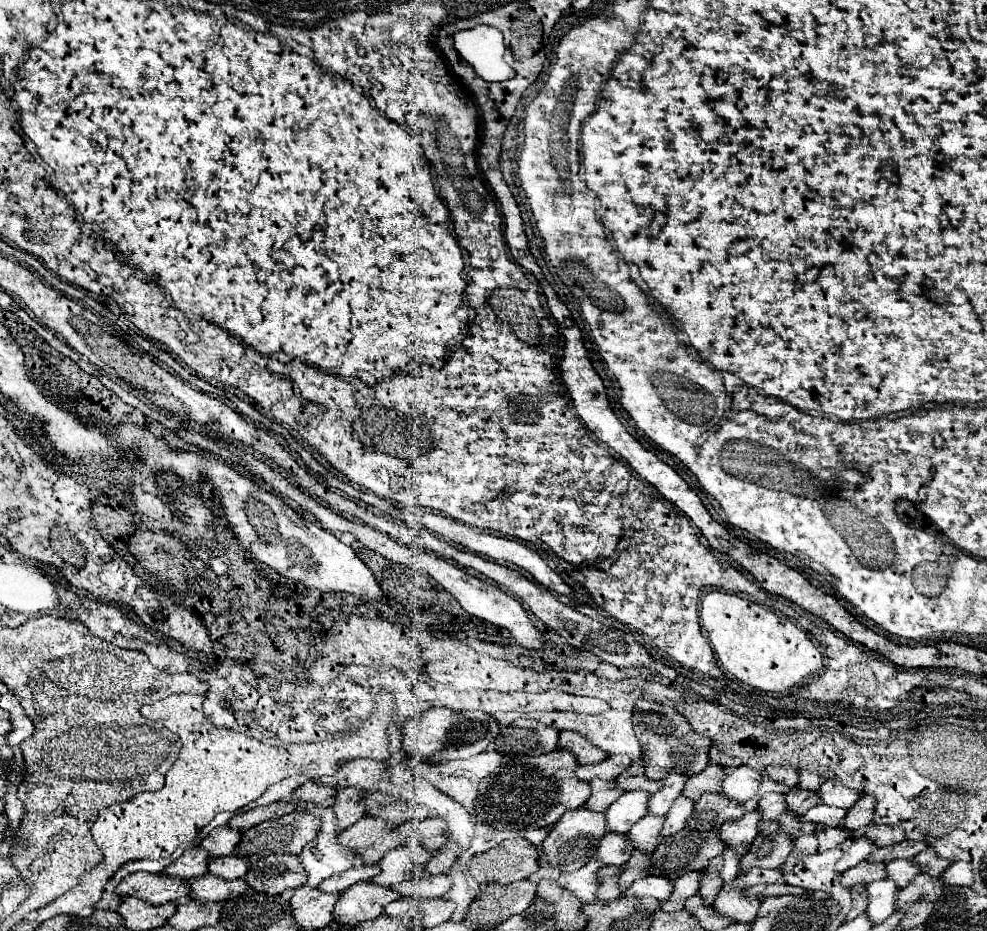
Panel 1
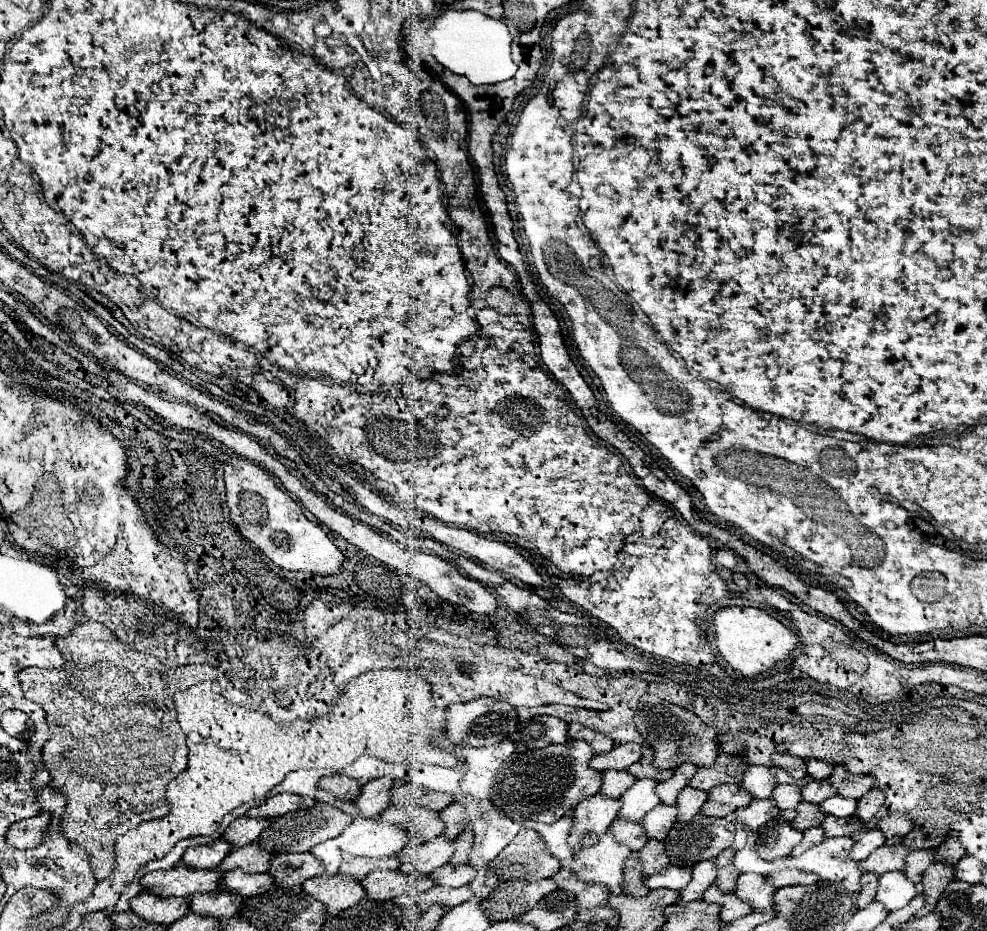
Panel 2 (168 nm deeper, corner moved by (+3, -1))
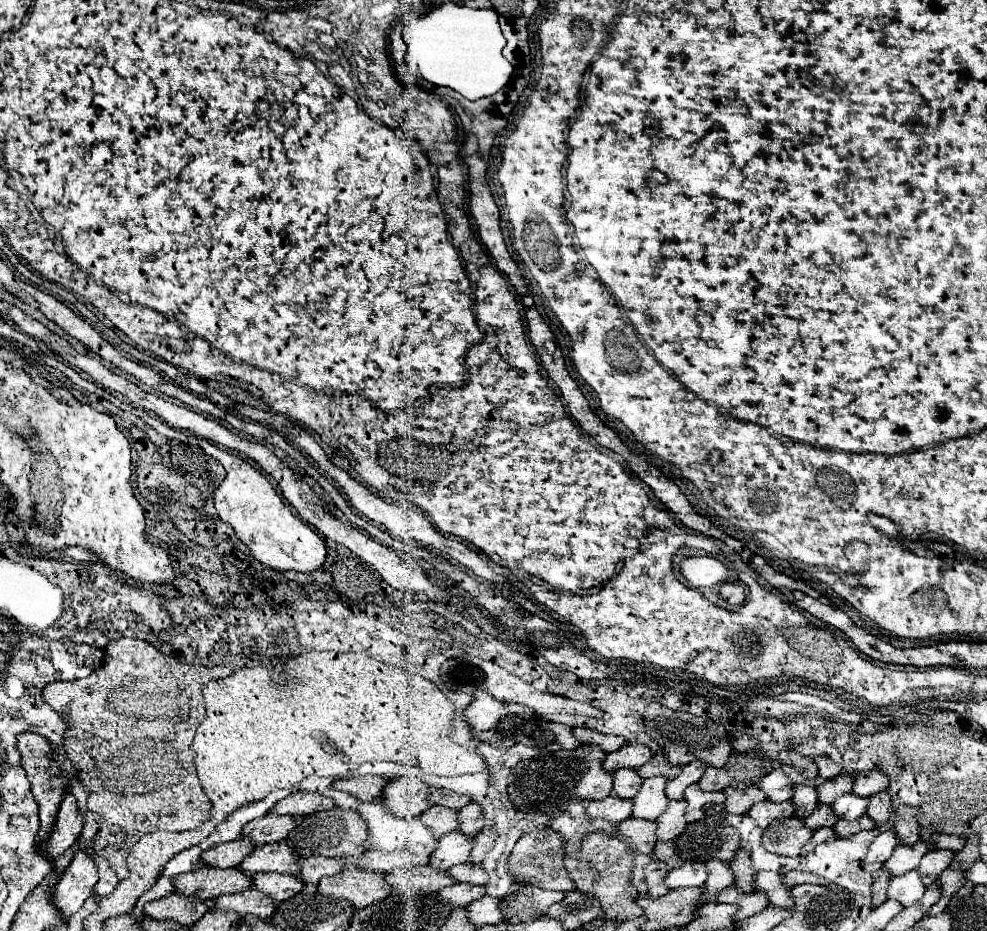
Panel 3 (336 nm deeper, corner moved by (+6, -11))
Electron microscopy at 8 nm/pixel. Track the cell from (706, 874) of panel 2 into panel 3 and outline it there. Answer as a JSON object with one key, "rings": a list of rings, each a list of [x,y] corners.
{"rings":[[[711,859],[707,861],[707,869],[709,869],[709,877],[707,881],[703,883],[703,893],[701,893],[701,903],[713,903],[717,893],[729,885],[733,885],[733,873],[729,869],[727,863],[723,861],[717,861],[717,859]]]}

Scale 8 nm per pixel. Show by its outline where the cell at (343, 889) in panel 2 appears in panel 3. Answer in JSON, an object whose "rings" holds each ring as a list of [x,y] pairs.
{"rings":[[[345,869],[335,877],[319,881],[317,891],[327,897],[349,901],[355,909],[365,909],[389,895],[383,873],[369,873],[361,869]]]}

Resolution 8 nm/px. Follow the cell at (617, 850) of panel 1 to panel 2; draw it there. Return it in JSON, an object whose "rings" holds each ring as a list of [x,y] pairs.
{"rings":[[[618,817],[612,823],[610,831],[614,833],[614,837],[616,837],[618,843],[628,845],[632,851],[640,851],[646,845],[646,841],[648,841],[648,837],[646,837],[644,827],[642,827],[640,821],[630,821],[630,819]]]}

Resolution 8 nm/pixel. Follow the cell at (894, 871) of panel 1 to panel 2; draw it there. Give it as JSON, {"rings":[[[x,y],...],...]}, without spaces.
{"rings":[[[920,849],[920,851],[912,851],[906,859],[906,867],[904,873],[908,875],[908,879],[912,879],[912,883],[920,883],[922,881],[922,873],[928,869],[928,865],[934,861],[934,853],[930,849]]]}

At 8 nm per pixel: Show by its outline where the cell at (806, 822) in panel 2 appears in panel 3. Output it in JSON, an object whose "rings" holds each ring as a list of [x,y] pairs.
{"rings":[[[817,805],[817,809],[805,817],[805,827],[809,829],[821,829],[821,827],[831,827],[837,823],[837,815],[831,811],[831,805]]]}

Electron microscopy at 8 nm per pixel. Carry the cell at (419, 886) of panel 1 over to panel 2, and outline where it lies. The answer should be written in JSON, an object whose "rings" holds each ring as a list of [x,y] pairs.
{"rings":[[[444,865],[438,867],[434,873],[430,873],[432,881],[436,885],[444,885],[444,887],[462,887],[468,885],[470,881],[474,881],[478,875],[478,871],[472,865]]]}

